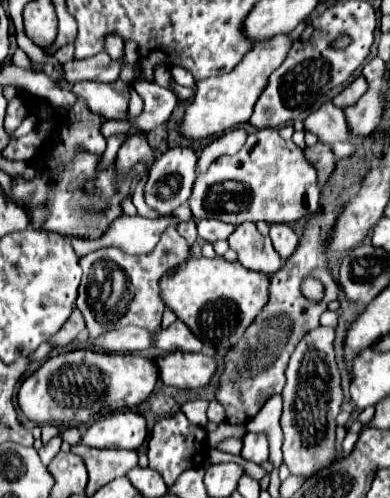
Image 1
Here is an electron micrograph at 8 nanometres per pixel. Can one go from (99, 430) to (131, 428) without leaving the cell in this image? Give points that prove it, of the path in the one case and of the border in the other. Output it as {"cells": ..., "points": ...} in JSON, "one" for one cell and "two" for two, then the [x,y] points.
{"cells":"one","points":[[112,436]]}

